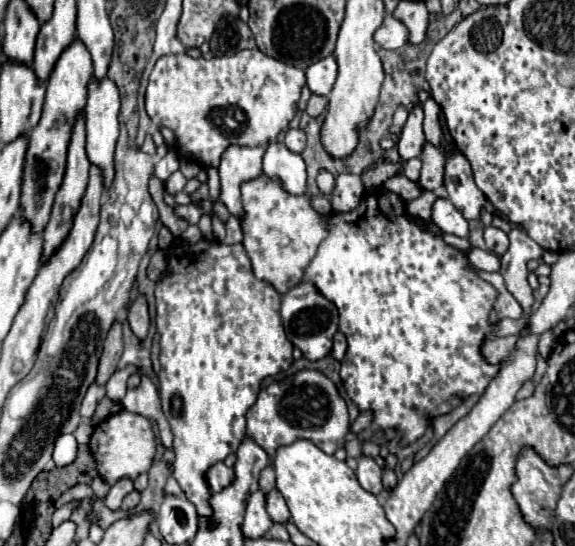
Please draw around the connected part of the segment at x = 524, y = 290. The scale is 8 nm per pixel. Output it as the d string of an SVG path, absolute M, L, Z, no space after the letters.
M512 228L508 238L510 238L510 248L508 248L506 256L500 258L500 262L502 262L500 274L504 276L508 292L522 306L522 318L510 320L508 324L502 324L502 328L500 328L502 336L504 334L516 334L524 326L524 322L530 320L532 306L534 306L534 292L528 284L526 262L532 258L542 258L542 254L544 254L544 250L522 228Z

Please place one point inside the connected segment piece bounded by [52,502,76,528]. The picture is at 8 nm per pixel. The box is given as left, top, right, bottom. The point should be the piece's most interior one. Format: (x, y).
(62, 514)

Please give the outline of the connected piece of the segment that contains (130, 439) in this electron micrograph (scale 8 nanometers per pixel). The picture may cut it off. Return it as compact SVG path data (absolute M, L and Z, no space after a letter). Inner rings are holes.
M120 410L96 426L90 440L90 448L100 478L114 486L122 478L136 480L140 474L148 474L156 454L156 436L152 432L152 424L148 418L132 414L128 410Z

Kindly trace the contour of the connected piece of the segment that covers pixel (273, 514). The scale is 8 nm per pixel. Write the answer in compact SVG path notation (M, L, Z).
M276 488L266 492L266 510L268 510L268 516L272 518L272 522L282 522L284 524L290 518L288 506L286 506L282 494Z

